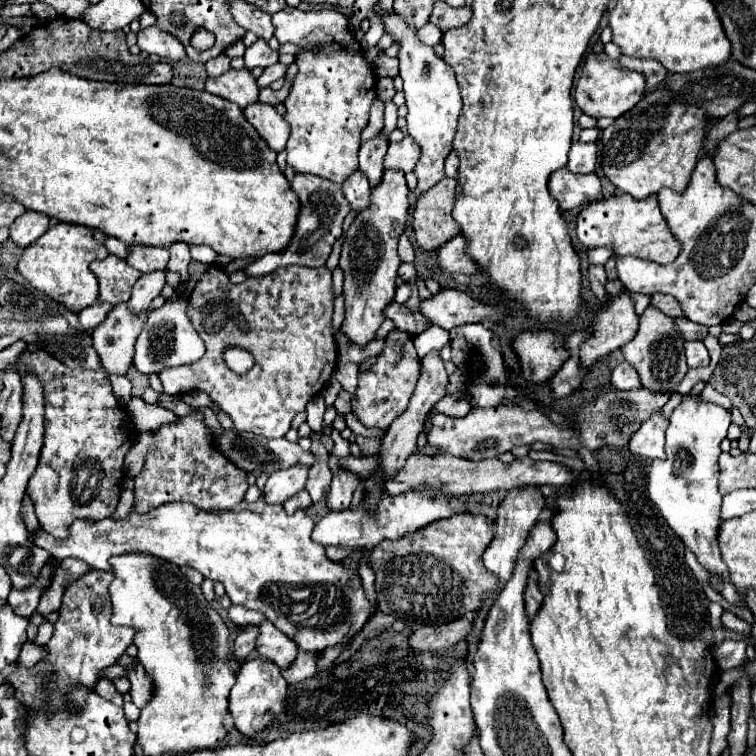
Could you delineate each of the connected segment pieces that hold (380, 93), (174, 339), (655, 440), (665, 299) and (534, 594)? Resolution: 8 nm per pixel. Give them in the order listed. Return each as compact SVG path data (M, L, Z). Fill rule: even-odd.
M383 77L383 79L377 79L377 97L387 103L389 99L393 99L395 95L395 87L393 87L393 79L389 77Z
M181 299L181 303L171 303L171 305L163 305L161 309L153 309L149 311L147 323L137 339L135 345L135 367L149 375L149 373L159 373L163 367L171 367L171 365L189 365L195 363L197 359L203 357L205 353L205 345L201 341L201 337L197 335L197 331L193 329L191 321L185 315L185 305L187 299Z
M661 411L653 413L643 425L637 429L637 433L629 441L629 449L635 455L649 457L649 459L663 459L665 457L665 429L669 425L669 419L661 415Z
M653 293L651 295L651 303L649 305L655 305L655 309L667 313L669 317L679 317L683 315L681 311L681 305L671 297L671 295L663 295L663 293Z
M533 571L533 573L529 575L527 589L525 589L525 611L527 611L527 617L529 617L529 619L535 617L537 609L541 607L541 603L543 603L543 595L541 595L541 591L539 591L539 587L537 587L537 575L535 575L535 571Z

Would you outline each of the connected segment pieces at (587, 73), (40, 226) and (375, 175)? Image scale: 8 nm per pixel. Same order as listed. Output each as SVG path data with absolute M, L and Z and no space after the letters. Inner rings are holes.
M591 53L583 65L583 73L575 87L575 101L583 113L601 119L601 117L621 117L643 97L645 79L637 71L629 71L619 65L619 61L609 59L605 53Z
M25 211L21 217L15 219L15 223L9 227L9 237L13 243L21 249L31 245L39 235L43 235L49 229L49 217L37 211Z
M375 135L373 139L365 141L359 149L359 171L367 175L371 189L379 185L383 179L383 155L387 151L387 139Z

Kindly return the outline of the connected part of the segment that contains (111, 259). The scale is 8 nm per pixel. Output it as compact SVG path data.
M107 255L105 259L95 259L91 263L91 271L99 281L99 301L117 305L121 301L129 301L131 289L139 279L139 271L127 265L125 259Z

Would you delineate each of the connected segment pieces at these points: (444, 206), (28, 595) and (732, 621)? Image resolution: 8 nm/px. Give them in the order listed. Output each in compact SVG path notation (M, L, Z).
M443 177L417 199L413 209L413 231L421 249L435 251L459 233L459 225L451 217L455 189L457 179Z
M45 567L45 569L41 571L39 579L35 581L35 585L31 585L29 589L23 589L23 591L11 589L11 593L9 593L9 597L7 597L7 603L13 607L15 613L19 613L21 617L29 619L29 617L35 613L37 603L39 603L39 599L41 599L41 591L43 591L45 585L49 585L49 581L51 581L51 573L49 573L49 569Z
M725 611L723 617L721 617L723 625L729 629L729 631L735 631L739 633L739 639L749 639L751 637L751 625L743 619L739 619L737 615L733 615L731 611Z

